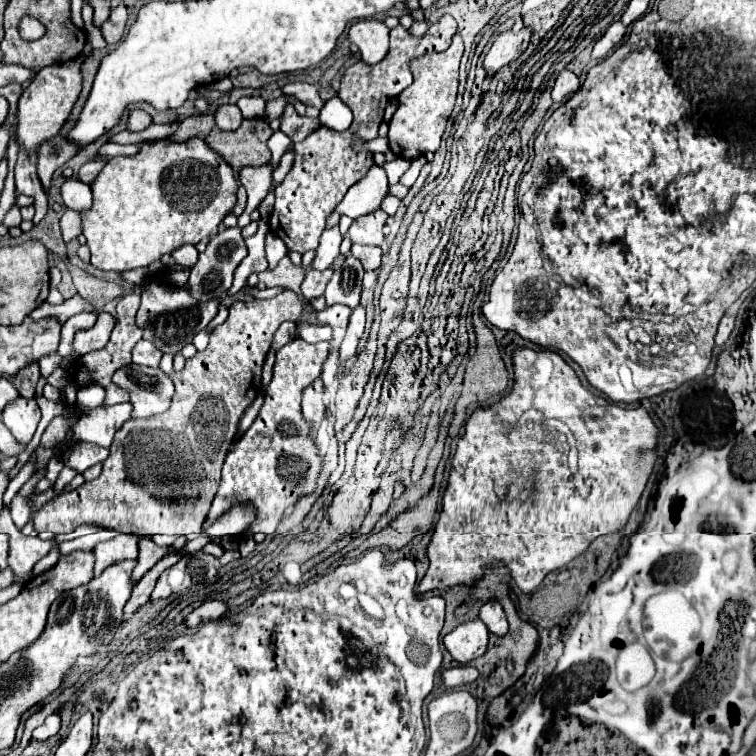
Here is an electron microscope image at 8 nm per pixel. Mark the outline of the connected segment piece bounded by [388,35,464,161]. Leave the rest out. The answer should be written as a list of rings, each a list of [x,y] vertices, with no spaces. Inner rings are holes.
[[[454,35],[452,45],[444,53],[426,54],[420,59],[412,61],[414,83],[398,95],[400,105],[390,121],[390,131],[388,131],[390,149],[396,157],[410,161],[428,151],[434,153],[440,147],[440,139],[446,129],[446,121],[448,121],[454,101],[456,101],[458,65],[460,65],[462,51],[464,51],[462,39],[460,39],[460,35]]]

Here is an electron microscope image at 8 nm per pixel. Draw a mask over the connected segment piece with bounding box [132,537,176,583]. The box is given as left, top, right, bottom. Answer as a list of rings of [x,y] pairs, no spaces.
[[[140,537],[138,539],[138,549],[140,549],[140,555],[138,555],[138,565],[136,565],[136,569],[134,569],[134,573],[132,573],[132,579],[134,579],[134,583],[154,565],[154,563],[158,563],[166,553],[170,553],[170,551],[176,551],[174,547],[156,547],[154,543],[152,543],[152,539],[150,537]]]

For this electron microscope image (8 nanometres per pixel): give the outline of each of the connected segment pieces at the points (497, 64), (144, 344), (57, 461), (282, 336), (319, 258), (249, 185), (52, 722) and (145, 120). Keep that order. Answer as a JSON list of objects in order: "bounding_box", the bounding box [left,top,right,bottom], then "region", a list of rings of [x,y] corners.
[{"bounding_box":[484,27,532,73],"region":[[[522,27],[522,29],[506,29],[502,33],[498,33],[496,41],[492,43],[486,59],[484,59],[484,67],[488,73],[496,73],[502,65],[514,61],[530,43],[532,37],[532,29],[530,27]]]},{"bounding_box":[132,341,162,367],"region":[[[140,341],[136,343],[136,347],[132,349],[132,361],[138,365],[146,365],[146,367],[158,367],[162,359],[162,353],[156,349],[154,343],[150,341]]]},{"bounding_box":[46,457,64,485],"region":[[[52,457],[52,459],[48,461],[48,473],[46,473],[46,479],[50,479],[50,483],[52,483],[52,485],[54,485],[54,481],[56,481],[58,473],[62,471],[62,467],[64,467],[64,463],[62,463],[62,459],[60,459],[60,457]]]},{"bounding_box":[271,321,297,350],"region":[[[292,321],[283,322],[274,335],[271,347],[274,347],[275,350],[283,347],[290,339],[296,337],[296,329],[297,323]]]},{"bounding_box":[312,225,344,271],"region":[[[338,225],[326,229],[326,231],[322,233],[322,237],[320,237],[320,247],[316,249],[316,257],[314,257],[314,261],[312,261],[312,267],[314,267],[314,269],[320,269],[320,271],[326,269],[326,267],[330,267],[330,265],[334,263],[334,259],[340,255],[338,249],[340,249],[342,239],[344,239],[344,237],[342,237]]]},{"bounding_box":[238,165,272,227],"region":[[[260,165],[260,167],[244,167],[244,171],[240,171],[240,181],[242,185],[246,187],[246,191],[250,193],[248,195],[248,203],[246,203],[246,209],[244,213],[238,217],[238,227],[246,227],[250,225],[250,213],[254,209],[260,207],[264,195],[268,195],[268,189],[270,189],[270,183],[272,183],[272,171],[268,165]]]},{"bounding_box":[32,713,60,739],"region":[[[54,713],[54,715],[46,717],[46,721],[40,727],[36,727],[36,731],[32,735],[34,735],[34,739],[48,739],[48,737],[56,735],[58,729],[60,729],[60,715]]]},{"bounding_box":[126,109,152,131],"region":[[[132,109],[130,111],[128,123],[126,123],[128,131],[144,131],[150,125],[152,125],[152,117],[146,111],[142,111],[142,109]]]}]

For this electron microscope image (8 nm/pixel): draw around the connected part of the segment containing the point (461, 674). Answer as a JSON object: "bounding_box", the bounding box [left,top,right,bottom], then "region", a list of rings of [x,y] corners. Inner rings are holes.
{"bounding_box":[442,665,478,687],"region":[[[458,665],[442,673],[442,683],[446,687],[462,687],[462,685],[474,683],[476,679],[478,679],[478,669],[472,665]]]}

